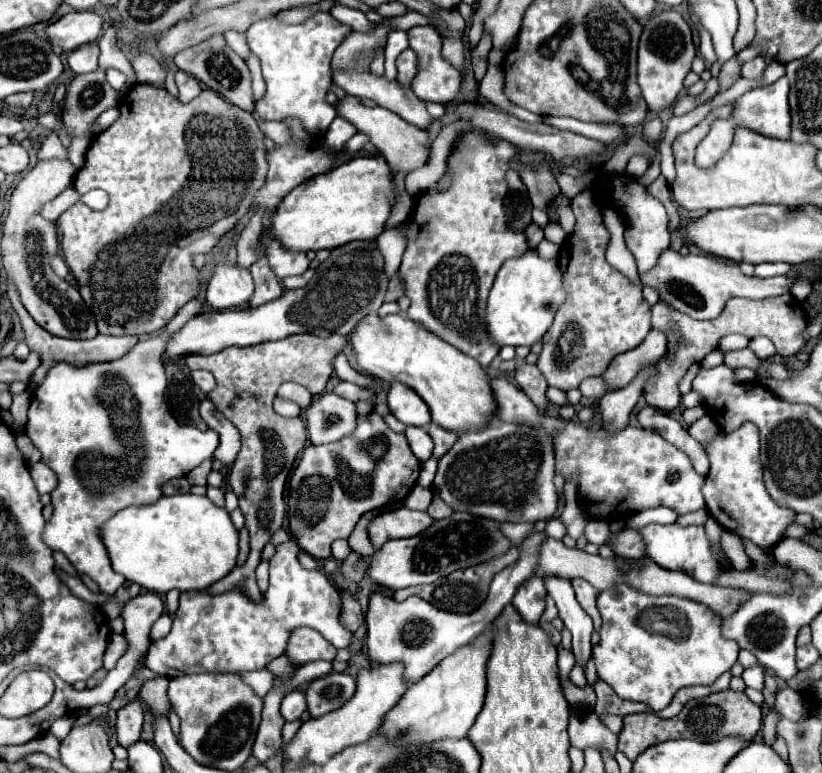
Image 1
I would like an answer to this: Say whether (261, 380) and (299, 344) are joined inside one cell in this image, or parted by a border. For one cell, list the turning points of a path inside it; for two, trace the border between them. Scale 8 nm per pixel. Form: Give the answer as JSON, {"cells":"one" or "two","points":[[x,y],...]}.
{"cells":"one","points":[[262,380]]}

